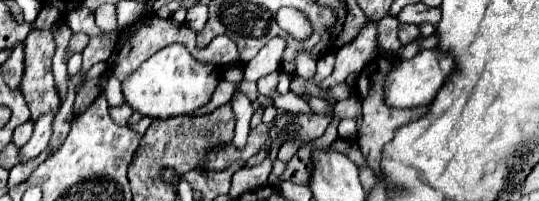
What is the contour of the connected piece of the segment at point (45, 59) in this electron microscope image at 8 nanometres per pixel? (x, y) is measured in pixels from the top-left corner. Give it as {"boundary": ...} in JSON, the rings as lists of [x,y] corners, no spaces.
{"boundary":[[[32,30],[24,40],[24,78],[20,84],[20,92],[24,94],[32,120],[36,120],[44,112],[52,112],[58,108],[60,98],[52,80],[52,56],[56,43],[51,30]]]}

